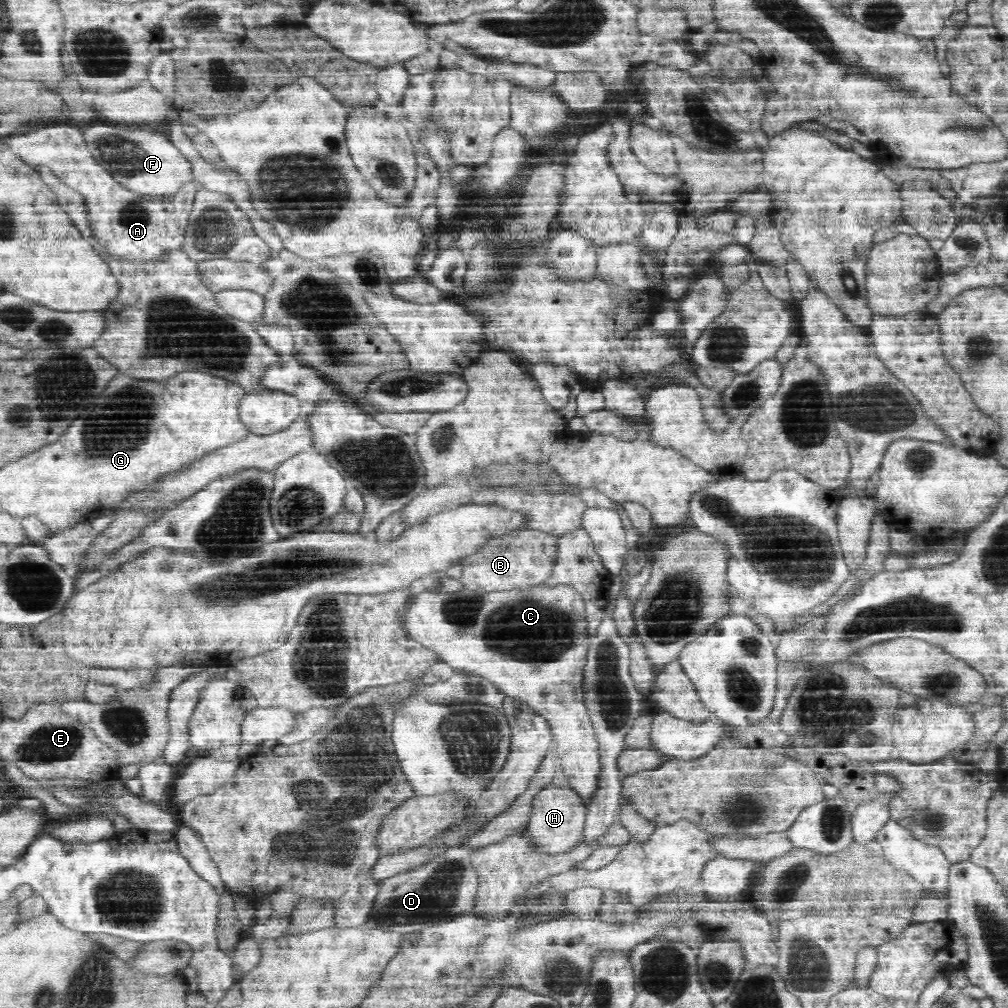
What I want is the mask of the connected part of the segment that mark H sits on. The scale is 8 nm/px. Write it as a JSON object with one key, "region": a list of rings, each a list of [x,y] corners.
{"region":[[[557,780],[550,783],[532,798],[531,807],[527,831],[534,837],[535,842],[548,848],[549,852],[566,852],[583,836],[587,818],[586,800],[569,785]]]}

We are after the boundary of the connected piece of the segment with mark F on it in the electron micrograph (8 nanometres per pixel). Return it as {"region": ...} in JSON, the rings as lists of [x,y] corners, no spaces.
{"region":[[[92,122],[84,130],[84,140],[90,154],[96,160],[98,148],[98,164],[114,176],[116,182],[140,194],[156,194],[168,196],[176,194],[190,178],[193,166],[184,158],[184,154],[168,140],[164,132],[158,132],[156,126],[126,126],[126,124],[104,124]]]}

